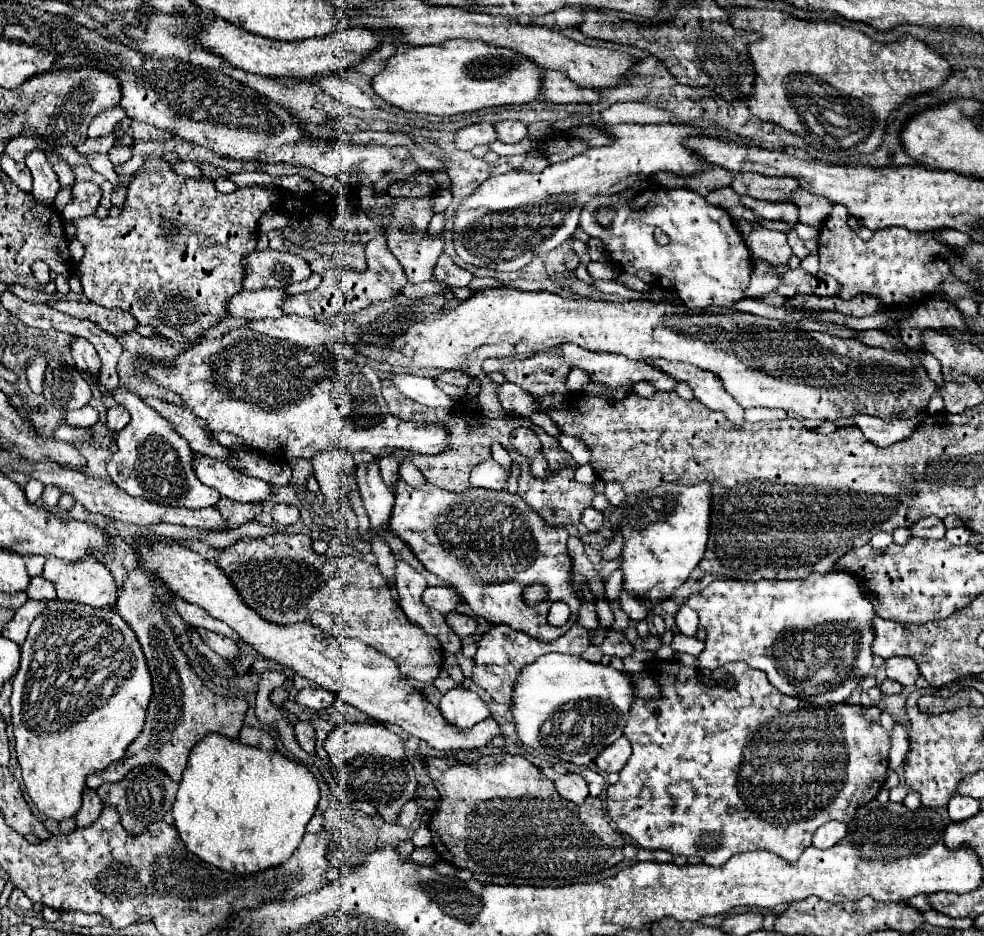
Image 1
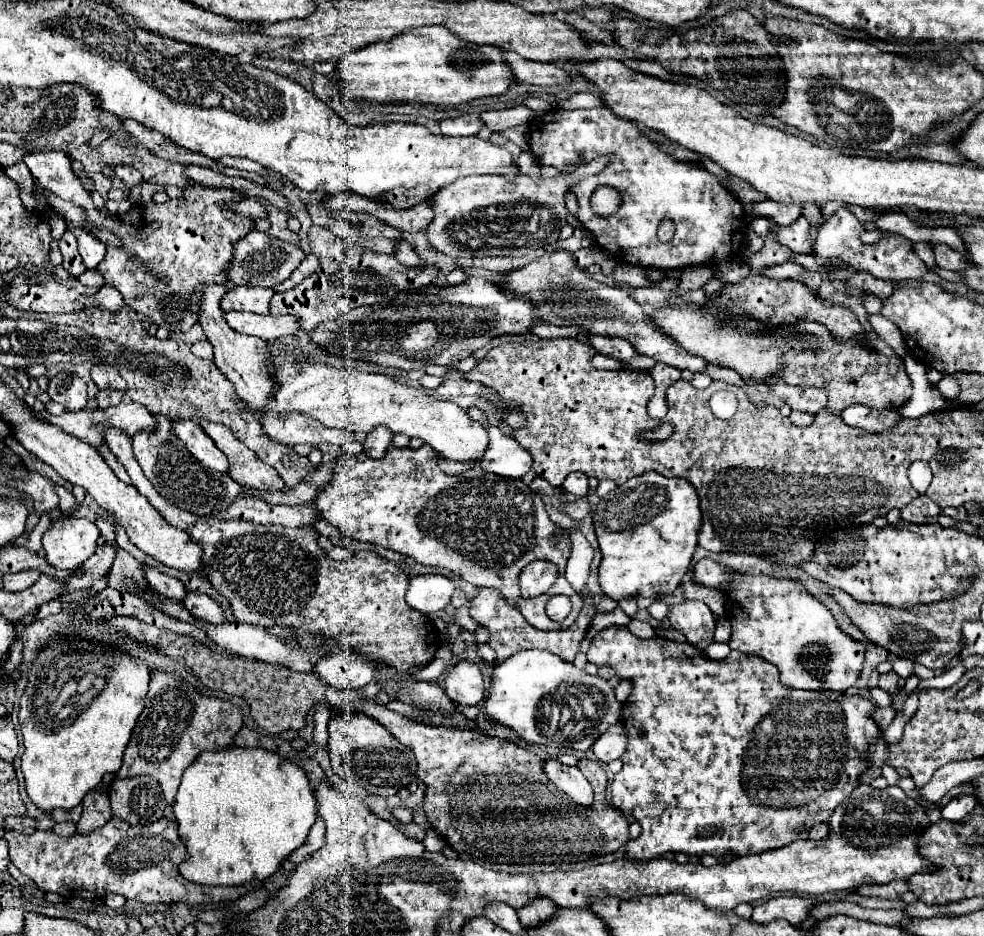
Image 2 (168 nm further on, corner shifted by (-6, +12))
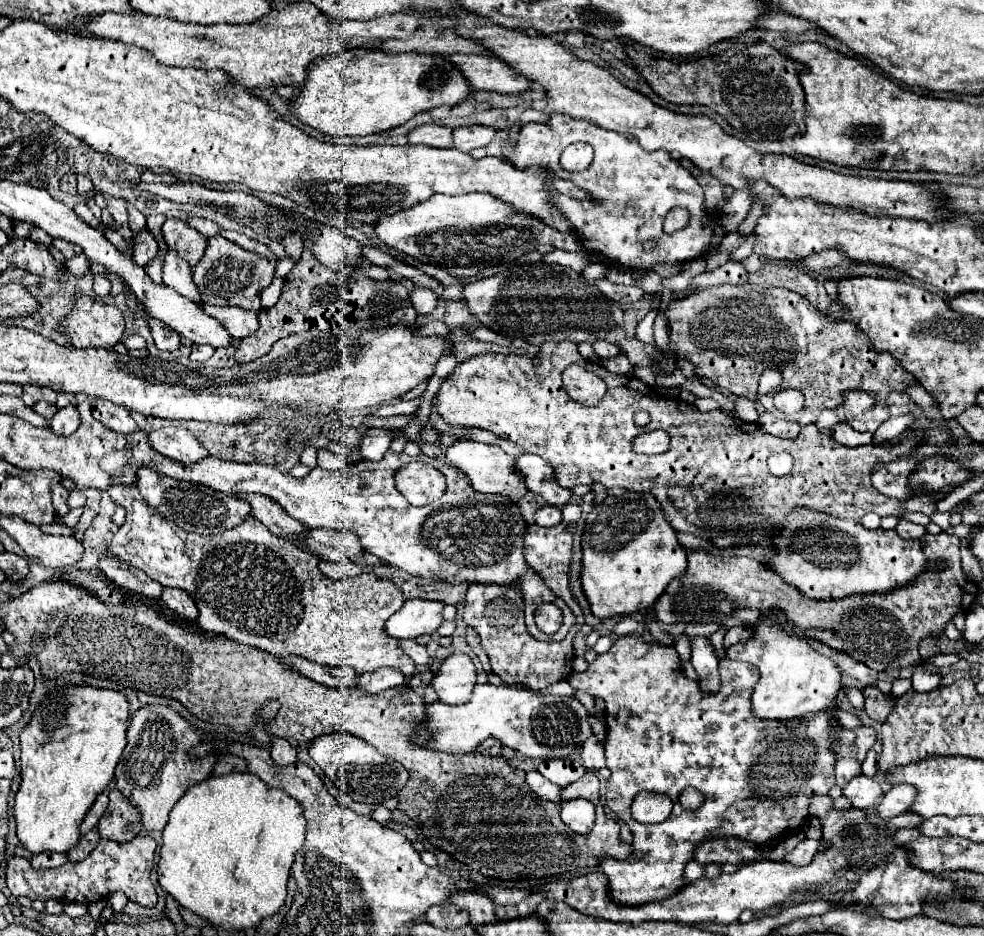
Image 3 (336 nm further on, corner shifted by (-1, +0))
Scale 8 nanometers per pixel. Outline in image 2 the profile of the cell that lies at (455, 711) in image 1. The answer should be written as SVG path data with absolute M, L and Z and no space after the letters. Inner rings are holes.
M457 661L445 679L447 695L459 705L479 705L485 699L485 679L471 661Z

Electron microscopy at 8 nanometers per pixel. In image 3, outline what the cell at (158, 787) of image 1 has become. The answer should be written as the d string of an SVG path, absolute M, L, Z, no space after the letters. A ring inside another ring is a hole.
M114 789L110 791L110 803L108 809L104 811L100 823L98 823L98 835L110 841L132 841L140 831L140 813L136 807L132 807L128 803L128 799L124 799L124 795Z

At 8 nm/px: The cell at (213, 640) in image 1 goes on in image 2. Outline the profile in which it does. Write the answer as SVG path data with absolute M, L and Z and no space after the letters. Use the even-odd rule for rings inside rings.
M187 591L183 607L187 607L187 611L195 615L195 619L207 619L207 623L223 623L225 619L221 607L217 607L217 603L211 597L201 595L201 593Z

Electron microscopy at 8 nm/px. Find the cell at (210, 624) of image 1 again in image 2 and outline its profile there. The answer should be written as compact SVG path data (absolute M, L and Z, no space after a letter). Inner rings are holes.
M145 567L145 577L147 577L147 581L151 583L151 587L153 587L155 591L159 591L161 595L167 595L167 597L179 599L179 601L183 601L185 595L187 595L187 589L183 587L181 579L169 577L169 575L161 573L159 569L149 569L149 567Z

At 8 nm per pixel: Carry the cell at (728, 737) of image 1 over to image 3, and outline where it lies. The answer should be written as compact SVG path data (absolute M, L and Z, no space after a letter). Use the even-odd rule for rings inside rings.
M638 635L618 637L612 649L598 655L584 673L572 673L566 681L574 689L582 689L592 697L606 701L606 767L612 771L606 781L606 805L626 821L634 833L634 853L624 859L602 859L600 871L608 879L608 895L620 905L644 905L662 901L684 885L684 867L694 855L694 849L712 837L738 837L754 845L768 843L802 829L808 815L810 793L828 793L834 785L834 755L830 751L832 721L826 713L814 713L794 721L760 721L750 713L750 695L758 683L758 669L750 663L724 659L720 661L722 687L720 693L708 695L698 689L698 683L684 677L680 659L674 647L646 643ZM684 787L696 787L704 795L704 803L696 811L688 811L678 803ZM658 791L674 801L672 815L658 825L636 823L630 815L630 805L636 793Z

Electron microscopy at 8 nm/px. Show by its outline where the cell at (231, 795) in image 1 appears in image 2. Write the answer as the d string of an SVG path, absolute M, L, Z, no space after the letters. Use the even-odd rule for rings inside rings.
M231 747L217 753L203 753L185 769L173 803L179 835L189 851L189 859L179 865L179 873L187 881L201 885L243 885L255 879L263 881L279 869L287 855L305 843L307 833L317 819L315 805L315 789L307 771L275 751Z

